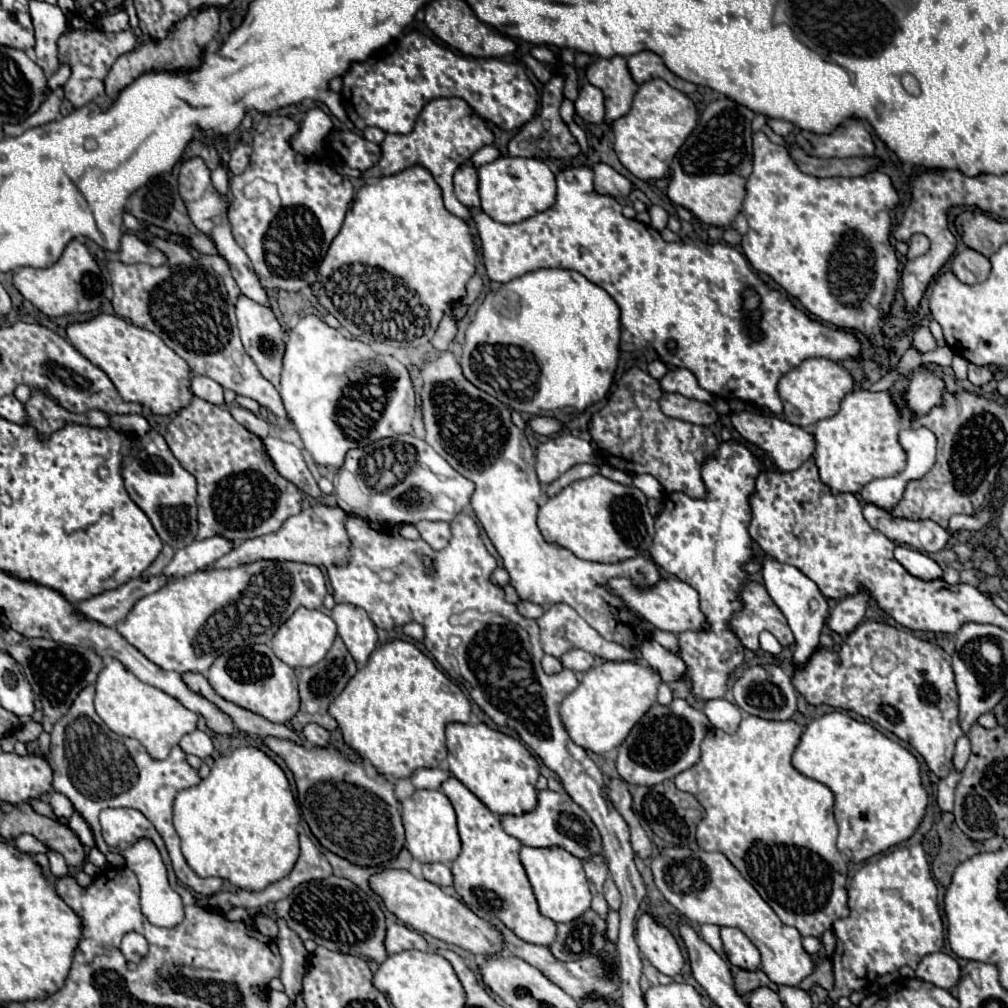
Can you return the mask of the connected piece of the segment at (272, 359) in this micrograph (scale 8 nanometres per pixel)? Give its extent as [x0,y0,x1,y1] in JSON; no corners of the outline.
[237,296,285,384]

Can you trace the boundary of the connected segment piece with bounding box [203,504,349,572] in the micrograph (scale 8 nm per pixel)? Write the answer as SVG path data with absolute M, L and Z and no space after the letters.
M327 504L311 506L301 514L297 514L295 518L289 518L275 534L265 534L263 538L251 538L251 542L241 542L229 554L225 554L223 558L219 558L217 562L213 562L203 570L209 572L219 568L237 568L257 560L303 562L313 566L331 566L339 562L347 562L349 538L345 534L345 516L347 514L339 510L339 506L327 506Z

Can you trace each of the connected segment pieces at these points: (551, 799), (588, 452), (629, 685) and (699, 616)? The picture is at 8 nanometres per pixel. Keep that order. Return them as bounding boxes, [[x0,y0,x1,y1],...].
[[501,790,603,860],[535,434,597,484],[561,660,661,754],[609,578,707,634]]

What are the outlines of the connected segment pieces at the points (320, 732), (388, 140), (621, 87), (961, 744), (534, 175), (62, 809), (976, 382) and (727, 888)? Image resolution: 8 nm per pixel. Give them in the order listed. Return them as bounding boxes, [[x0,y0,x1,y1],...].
[[303,724,329,748],[363,98,495,222],[587,56,639,122],[953,736,969,772],[479,156,555,224],[49,792,75,818],[969,364,993,386],[651,846,813,986]]

